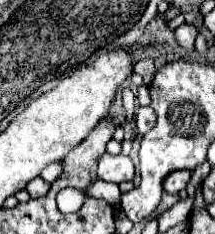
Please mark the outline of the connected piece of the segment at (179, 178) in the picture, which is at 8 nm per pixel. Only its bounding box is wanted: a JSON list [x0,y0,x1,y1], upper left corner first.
[163,169,191,193]

